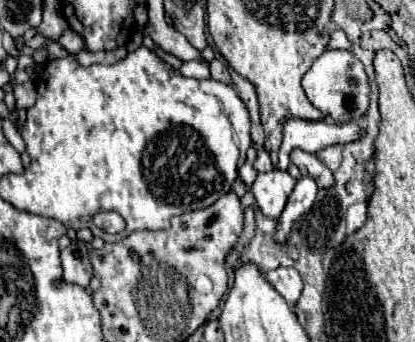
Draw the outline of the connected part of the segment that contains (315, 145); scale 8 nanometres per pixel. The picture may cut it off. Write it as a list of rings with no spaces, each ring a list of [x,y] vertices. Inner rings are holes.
[[[290,118],[284,124],[284,142],[278,152],[278,170],[288,170],[288,156],[290,150],[300,148],[304,152],[316,154],[318,150],[330,144],[348,144],[356,142],[366,134],[364,126],[356,120],[342,122],[342,124],[326,124],[326,122],[308,122]]]

